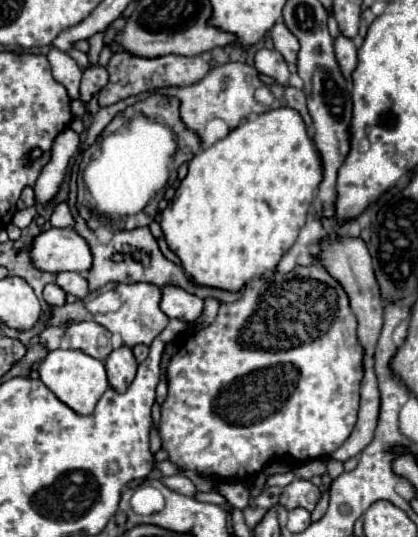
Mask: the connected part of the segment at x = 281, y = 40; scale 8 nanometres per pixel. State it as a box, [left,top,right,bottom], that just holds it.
[271,22,299,64]

